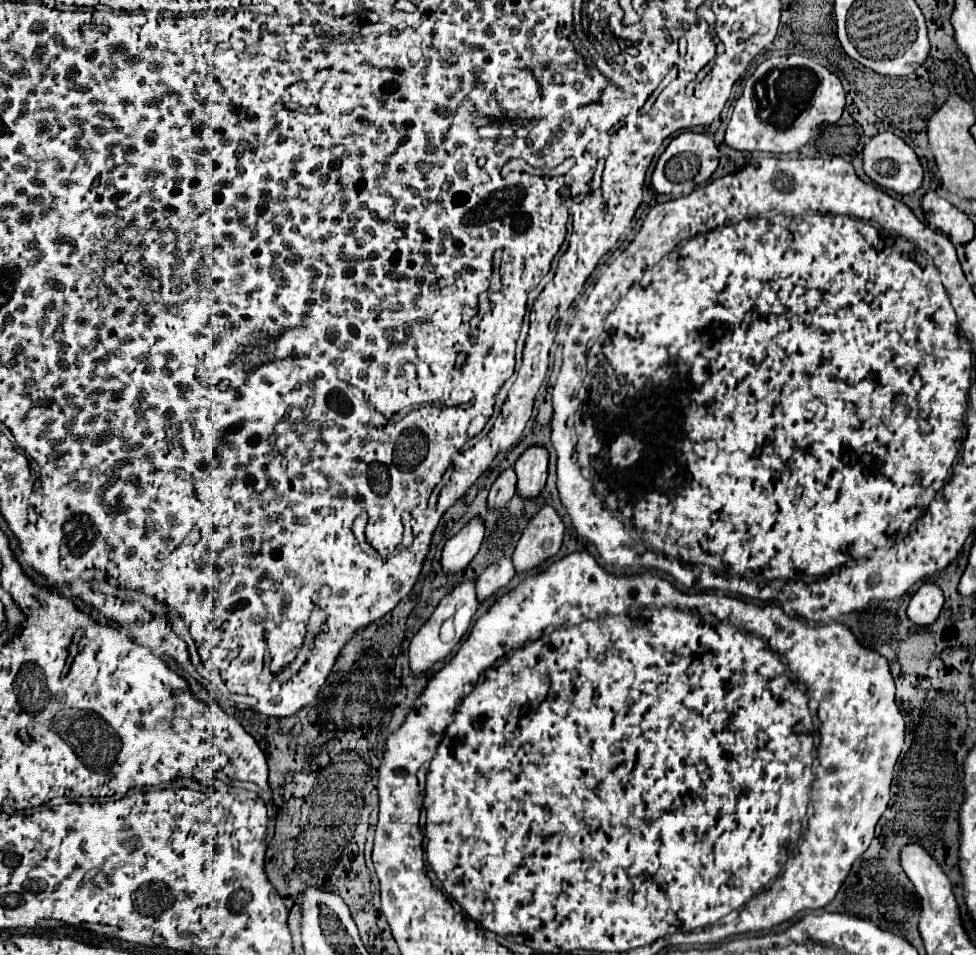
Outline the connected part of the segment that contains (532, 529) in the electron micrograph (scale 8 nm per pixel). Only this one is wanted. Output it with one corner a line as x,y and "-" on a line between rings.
552,507
540,509
528,523
512,553
514,571
520,575
540,567
544,561
548,561
552,555
560,551
562,537
564,523
558,517
558,513

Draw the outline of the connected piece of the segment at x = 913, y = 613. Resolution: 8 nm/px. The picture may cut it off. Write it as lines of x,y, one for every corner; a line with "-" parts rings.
932,583
922,585
916,591
916,595
910,599
908,617
910,617
912,623
916,623
920,627
932,625
938,619
942,605
944,605
944,597
942,597
940,587
932,585

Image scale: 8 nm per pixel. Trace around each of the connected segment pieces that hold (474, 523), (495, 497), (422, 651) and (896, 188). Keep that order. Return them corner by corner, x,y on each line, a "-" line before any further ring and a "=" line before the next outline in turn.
472,519
458,535
446,541
442,551
442,571
444,573
460,573
468,567
468,563
474,559
474,555
480,549
484,537
484,523
482,519
=
506,469
500,473
500,477
496,479
496,483
490,489
488,509
498,511
498,509
506,507
510,503
510,499
514,497
514,491
516,491
516,473
514,473
514,469
=
474,581
460,583
452,593
448,593
440,601
440,605
430,615
430,619
420,627
420,631
410,641
410,671
414,677
426,673
436,661
440,661
452,653
452,649
462,639
462,635
468,631
468,625
470,625
476,609
478,609
478,601
476,601
476,591
474,591
=
878,133
864,145
864,171
880,187
892,189
898,195
910,195
922,187
924,169
910,145
906,145
894,133

